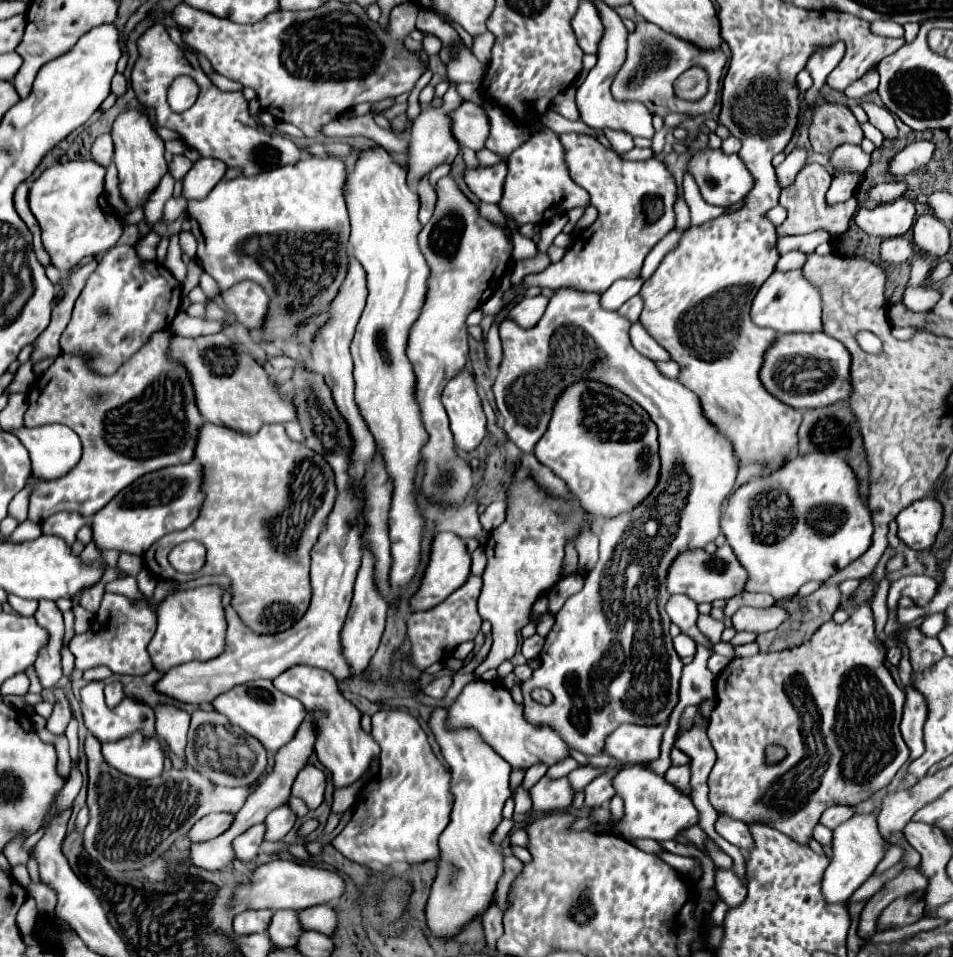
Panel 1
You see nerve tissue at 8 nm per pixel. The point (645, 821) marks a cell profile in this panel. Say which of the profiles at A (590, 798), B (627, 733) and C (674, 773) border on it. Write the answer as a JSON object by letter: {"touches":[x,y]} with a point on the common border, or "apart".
{"A":{"touches":[612,785]},"B":{"touches":[631,764]},"C":{"touches":[675,786]}}

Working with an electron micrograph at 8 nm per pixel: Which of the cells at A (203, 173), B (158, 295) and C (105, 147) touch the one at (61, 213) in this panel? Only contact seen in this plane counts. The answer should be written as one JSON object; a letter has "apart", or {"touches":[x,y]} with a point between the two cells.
{"A":"apart","B":{"touches":[109,249]},"C":{"touches":[98,162]}}

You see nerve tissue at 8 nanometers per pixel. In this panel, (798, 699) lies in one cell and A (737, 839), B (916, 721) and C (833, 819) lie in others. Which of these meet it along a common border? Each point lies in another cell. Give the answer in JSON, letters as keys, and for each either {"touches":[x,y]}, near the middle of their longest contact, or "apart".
{"A":{"touches":[734,819]},"B":{"touches":[900,731]},"C":{"touches":[831,806]}}

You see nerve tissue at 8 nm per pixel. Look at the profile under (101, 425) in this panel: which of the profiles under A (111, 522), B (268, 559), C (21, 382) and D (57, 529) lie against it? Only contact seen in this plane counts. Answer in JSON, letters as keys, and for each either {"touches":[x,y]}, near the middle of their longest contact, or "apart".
{"A":{"touches":[134,481]},"B":{"touches":[196,440]},"C":{"touches":[32,384]},"D":{"touches":[66,511]}}

